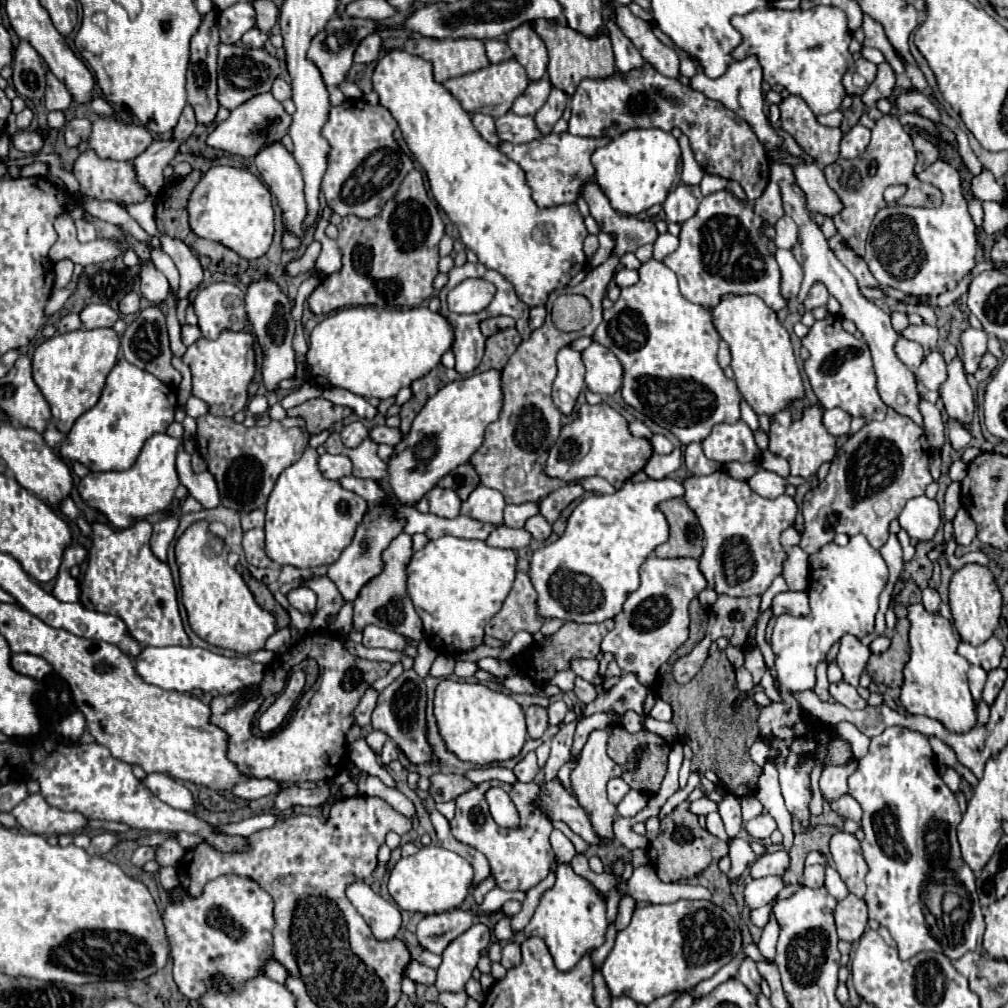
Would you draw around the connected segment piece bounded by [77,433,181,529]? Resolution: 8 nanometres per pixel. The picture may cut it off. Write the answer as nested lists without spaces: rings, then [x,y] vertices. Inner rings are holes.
[[[157,433],[141,449],[135,465],[127,471],[109,471],[109,473],[89,473],[77,485],[79,497],[91,509],[99,511],[115,529],[127,529],[137,519],[159,513],[169,507],[173,501],[175,489],[179,487],[179,477],[175,471],[175,455],[179,439],[169,437],[165,433]]]

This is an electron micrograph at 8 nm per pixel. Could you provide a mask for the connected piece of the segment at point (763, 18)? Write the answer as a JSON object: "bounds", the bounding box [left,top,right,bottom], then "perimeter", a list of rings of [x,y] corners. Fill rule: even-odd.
{"bounds":[731,5,853,115],"perimeter":[[[817,5],[809,11],[757,9],[733,17],[731,23],[743,35],[741,45],[731,51],[735,61],[755,55],[763,67],[763,79],[769,85],[783,85],[791,95],[799,95],[815,115],[831,113],[841,107],[847,95],[841,79],[853,65],[849,53],[851,31],[847,29],[847,19],[841,9],[827,5]]]}

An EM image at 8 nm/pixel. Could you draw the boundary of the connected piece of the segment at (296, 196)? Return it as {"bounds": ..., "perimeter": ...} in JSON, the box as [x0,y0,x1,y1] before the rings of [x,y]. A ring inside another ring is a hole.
{"bounds":[253,141,307,235],"perimeter":[[[275,141],[275,143],[269,143],[263,147],[263,151],[259,151],[259,155],[253,157],[263,181],[269,185],[271,193],[277,197],[279,201],[279,207],[283,209],[283,221],[285,221],[285,227],[297,235],[303,235],[301,231],[301,223],[303,223],[303,217],[307,213],[307,205],[305,205],[305,195],[303,195],[303,177],[301,177],[301,171],[299,171],[299,165],[295,163],[293,155],[283,147],[281,141]]]}

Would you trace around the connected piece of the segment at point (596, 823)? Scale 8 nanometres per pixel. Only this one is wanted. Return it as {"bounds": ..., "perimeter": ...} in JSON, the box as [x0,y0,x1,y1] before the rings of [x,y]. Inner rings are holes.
{"bounds":[571,729,645,843],"perimeter":[[[605,729],[605,731],[593,731],[593,733],[591,733],[589,743],[587,743],[587,745],[583,747],[583,751],[581,751],[579,763],[577,763],[575,771],[571,773],[571,779],[573,779],[573,793],[575,793],[577,801],[579,801],[579,805],[587,811],[587,815],[589,815],[589,819],[591,819],[591,825],[595,827],[595,833],[597,833],[603,841],[607,841],[607,843],[611,843],[611,841],[615,839],[615,837],[613,837],[615,805],[609,803],[609,799],[607,799],[607,791],[605,791],[605,785],[607,785],[609,779],[619,777],[623,771],[631,771],[631,769],[635,769],[635,767],[637,767],[637,759],[641,755],[641,750],[645,747],[640,746],[636,750],[635,759],[632,762],[627,762],[624,765],[617,765],[617,763],[611,761],[611,759],[607,757],[607,753],[605,753],[609,731],[611,731],[611,729]]]}

